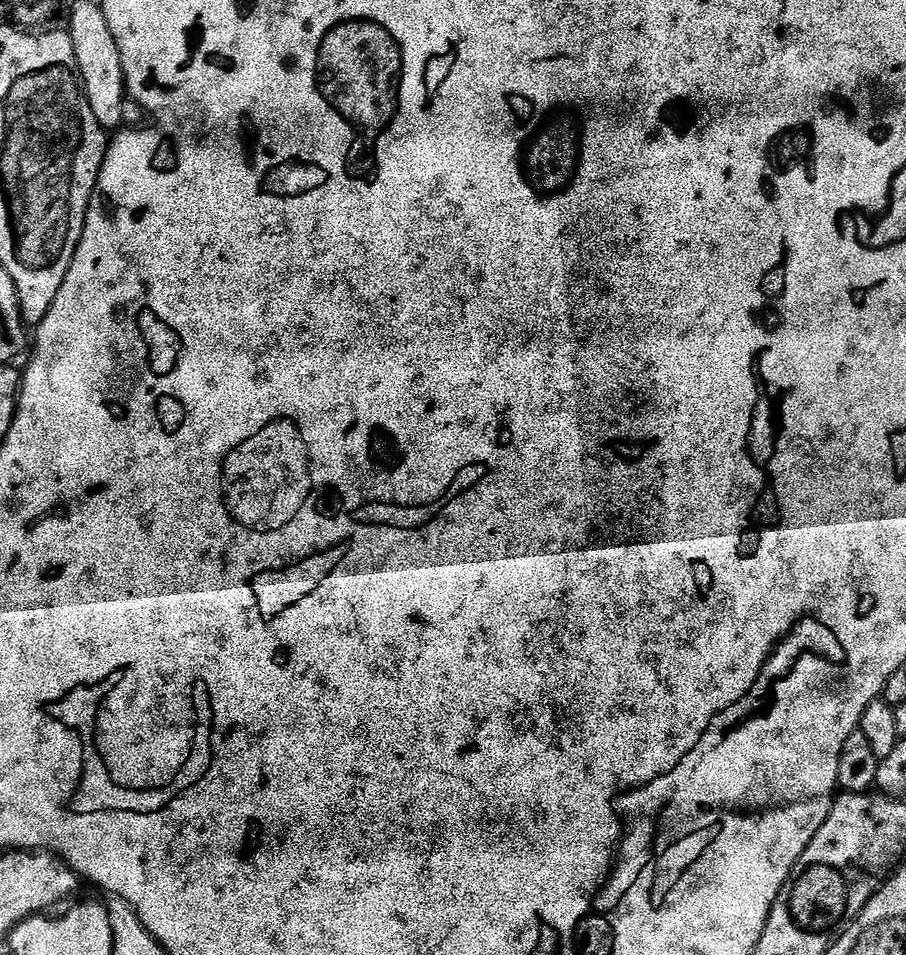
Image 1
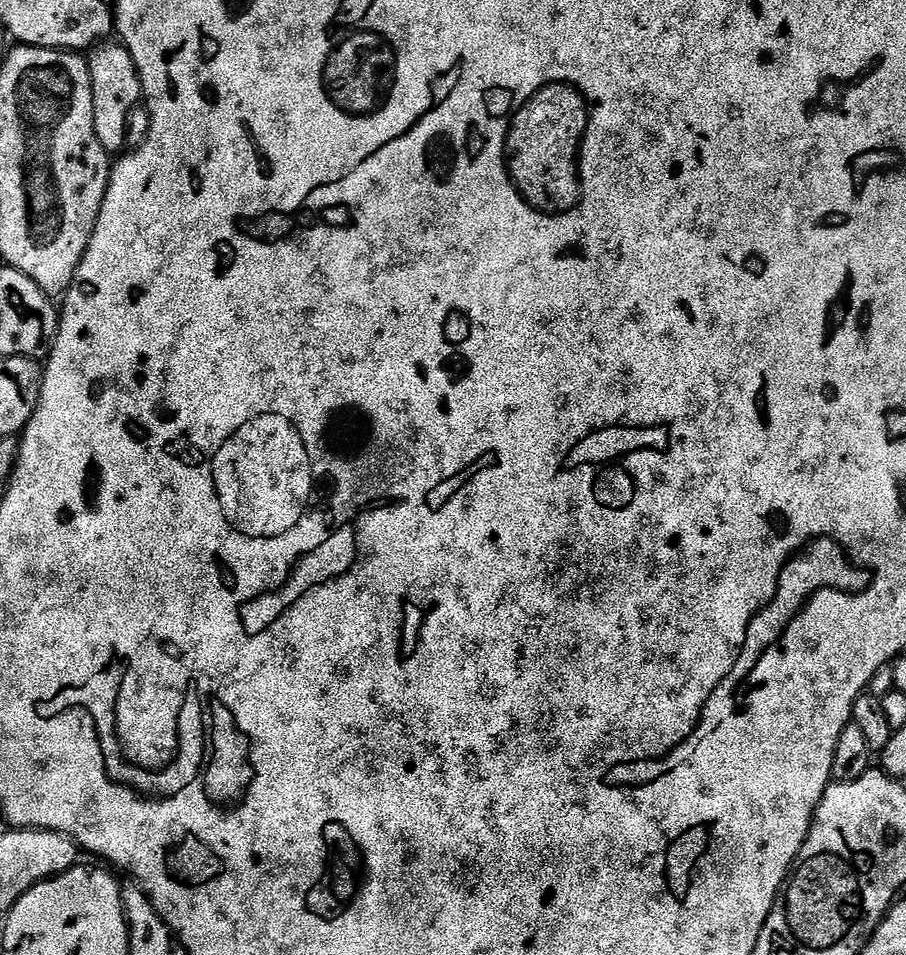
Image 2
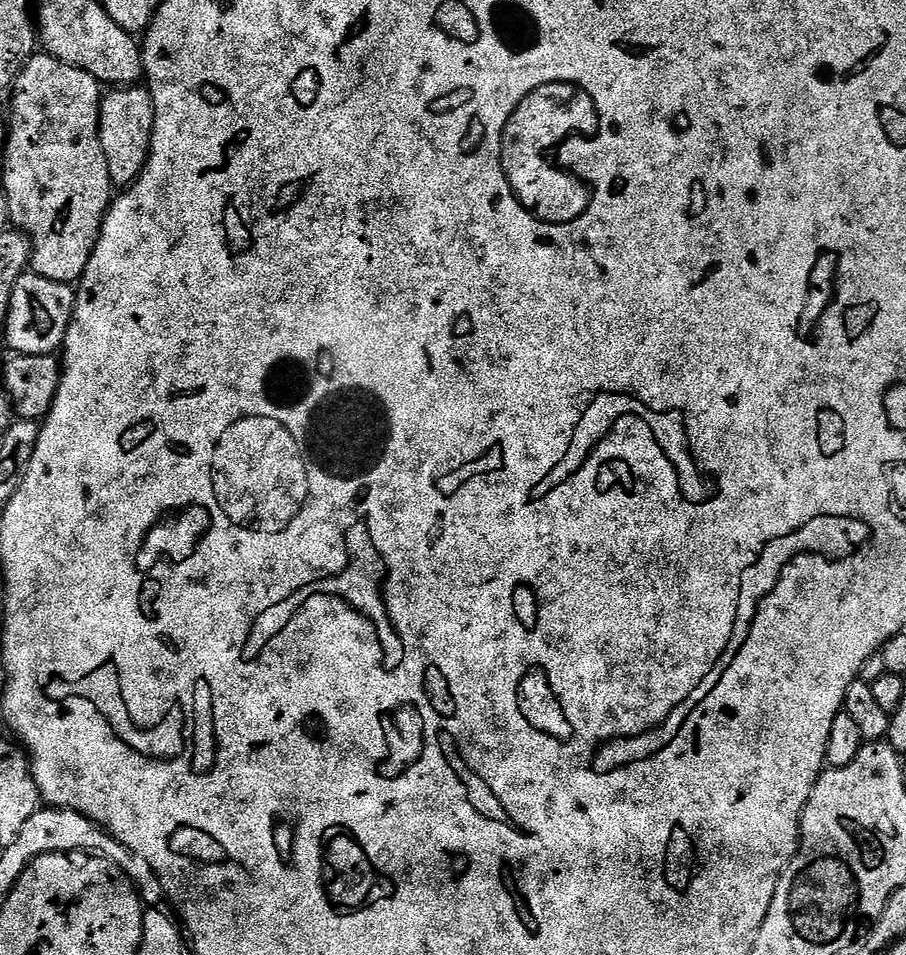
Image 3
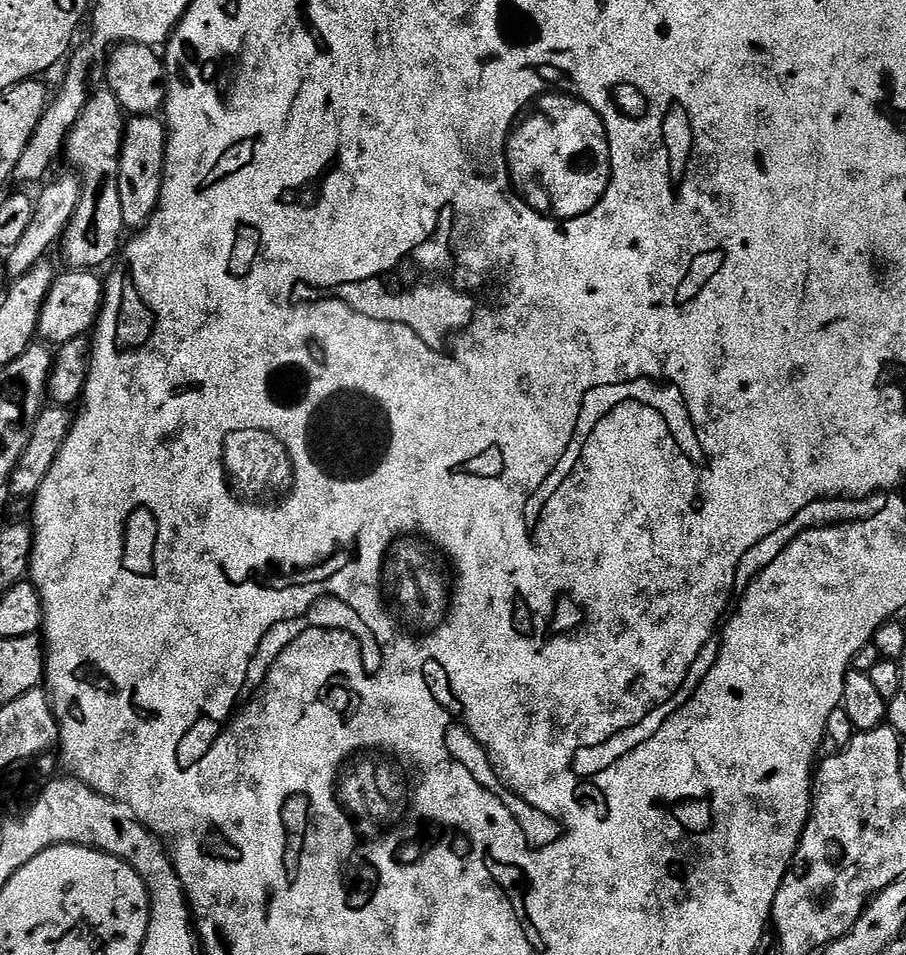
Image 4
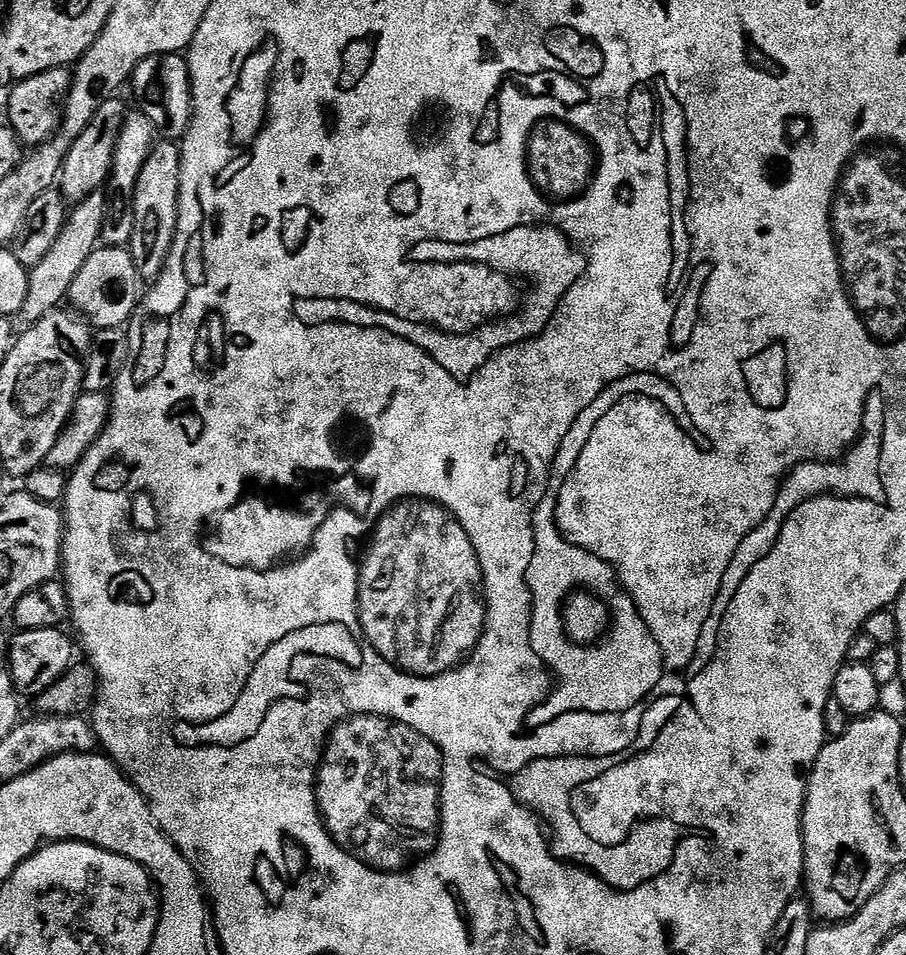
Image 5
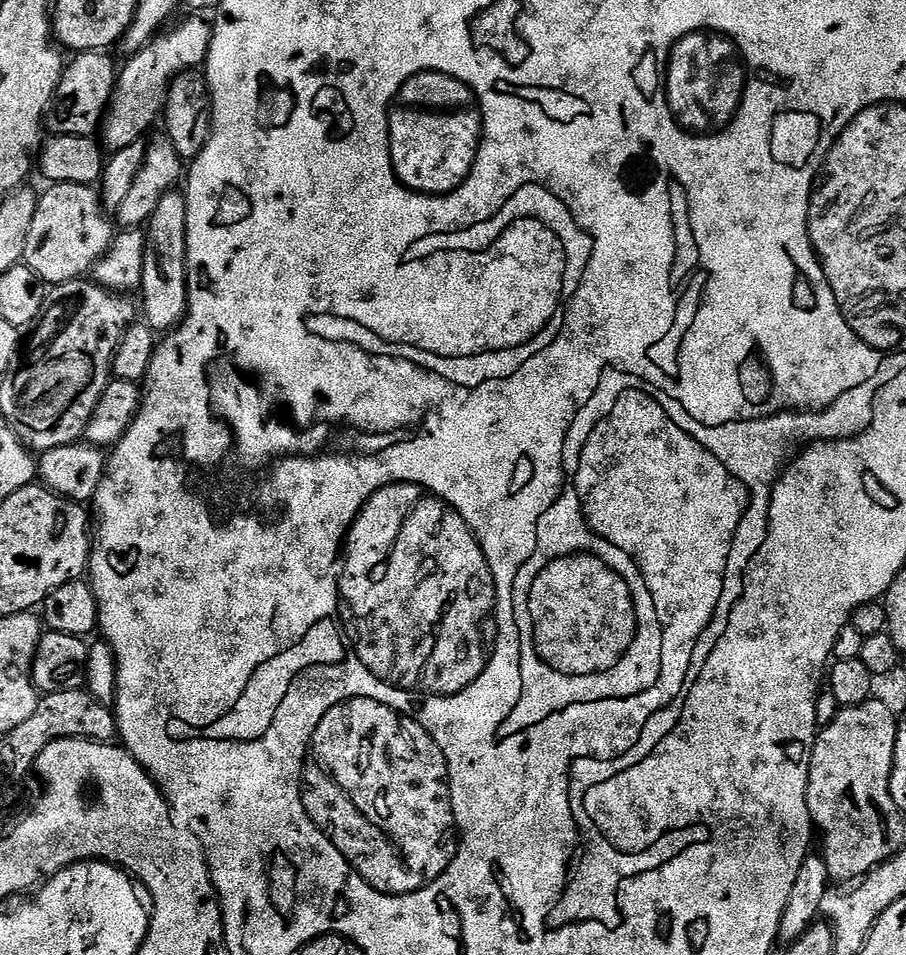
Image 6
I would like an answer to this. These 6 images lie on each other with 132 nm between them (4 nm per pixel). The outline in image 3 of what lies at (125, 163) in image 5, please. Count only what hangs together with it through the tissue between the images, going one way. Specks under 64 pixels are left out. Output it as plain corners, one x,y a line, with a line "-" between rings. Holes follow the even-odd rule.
36,54
24,65
24,69
22,69
19,78
16,80
11,96
12,108
10,107
8,159
2,166
4,168
2,186
8,191
8,197
10,198
12,224
17,229
23,230
28,239
32,241
34,253
32,255
31,267
34,269
36,275
45,276
59,284
72,284
79,281
80,277
84,275
84,271
88,268
88,263
96,250
96,244
100,241
101,232
104,229
105,217
108,215
108,210
111,208
114,199
114,185
112,175
110,174
110,166
108,165
108,158
104,153
104,147
100,141
102,85
99,80
94,79
86,70
75,68
72,64
67,64
61,60
55,60
54,57
47,54

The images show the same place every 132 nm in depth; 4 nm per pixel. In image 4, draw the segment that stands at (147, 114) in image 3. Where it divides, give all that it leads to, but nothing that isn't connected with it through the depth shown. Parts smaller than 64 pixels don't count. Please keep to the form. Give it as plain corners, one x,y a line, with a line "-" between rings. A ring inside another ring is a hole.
159,115
132,116
124,125
124,145
120,148
120,201
122,202
122,218
129,224
143,225
151,221
160,205
160,196
163,194
164,167
167,164
168,129
165,121

